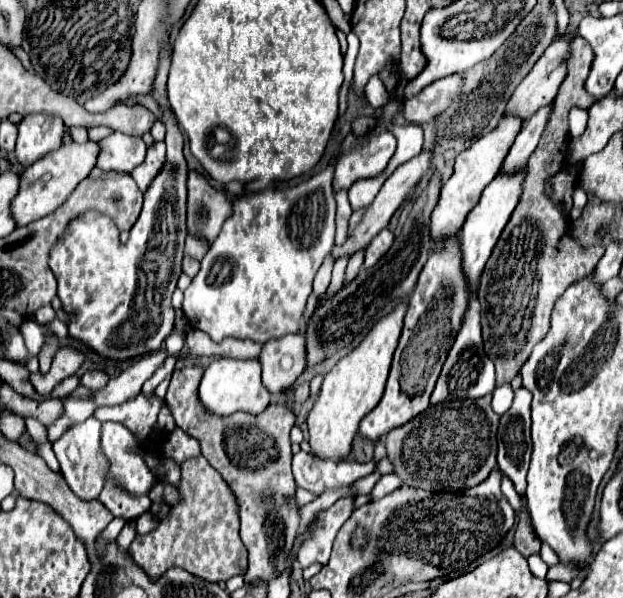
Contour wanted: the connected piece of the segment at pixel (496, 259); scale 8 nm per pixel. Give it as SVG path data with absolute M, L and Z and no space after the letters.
M574 37L570 43L572 43L572 55L568 63L568 75L566 75L566 81L562 83L562 89L558 91L558 97L554 99L554 113L550 115L542 141L536 147L536 151L530 155L522 201L518 203L518 209L512 213L506 229L502 231L502 237L498 239L498 245L494 247L494 253L490 255L482 271L480 285L478 285L478 301L482 305L482 339L484 339L484 347L488 347L486 351L488 357L496 365L496 377L514 377L518 373L518 367L522 367L526 359L530 357L532 347L538 341L542 341L544 335L548 333L554 301L570 287L570 283L592 273L592 269L604 255L604 247L600 245L596 247L578 245L570 235L570 223L562 217L562 211L550 201L550 197L546 197L546 177L554 177L558 171L564 169L562 153L566 153L566 143L568 143L568 111L572 107L590 109L598 101L596 97L590 97L590 93L584 89L584 83L588 79L588 73L594 61L594 51L580 37Z

